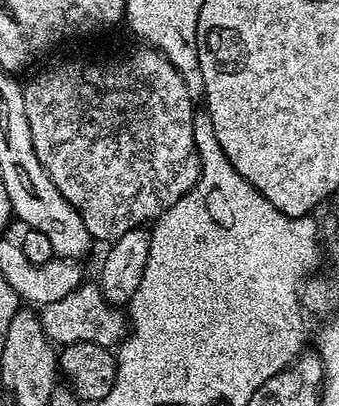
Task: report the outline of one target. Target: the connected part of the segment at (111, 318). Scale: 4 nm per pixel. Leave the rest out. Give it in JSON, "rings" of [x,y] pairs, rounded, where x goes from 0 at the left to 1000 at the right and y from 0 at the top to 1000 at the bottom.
{"rings":[[[286,697],[242,700],[209,707],[206,722],[180,739],[150,749],[127,749],[118,759],[124,810],[162,852],[192,852],[224,842],[283,842],[283,852],[307,852],[327,862],[372,833],[378,778],[345,749],[322,749]]]}

